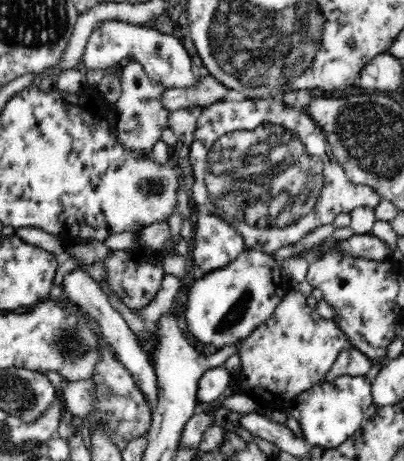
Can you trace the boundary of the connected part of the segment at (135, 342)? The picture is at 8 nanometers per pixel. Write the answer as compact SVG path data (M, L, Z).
M77 269L65 276L63 288L71 298L71 301L74 301L83 311L87 312L91 319L97 321L98 330L100 330L104 342L110 346L114 357L123 365L123 368L127 369L127 373L135 381L137 389L143 393L150 409L152 411L155 410L158 398L158 385L149 352L143 350L141 343L139 343L139 337L135 335L133 329L124 320L124 317L111 307L109 299L107 299L105 293L101 290L101 286L99 286L89 273L81 272Z

